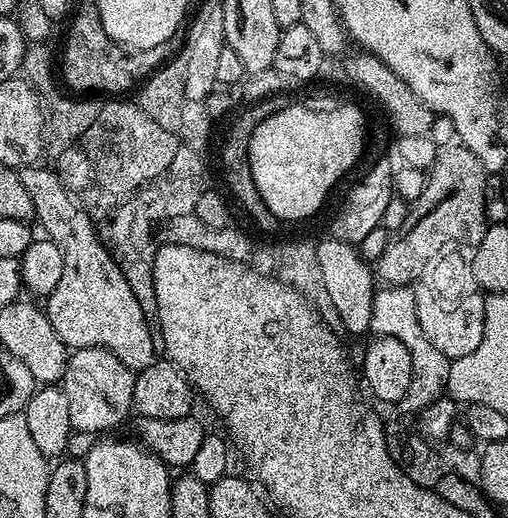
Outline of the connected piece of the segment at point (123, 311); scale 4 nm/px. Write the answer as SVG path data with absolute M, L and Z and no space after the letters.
M42 166L23 167L20 174L28 197L32 197L37 226L46 230L43 231L45 238L57 245L64 261L56 289L44 299L44 310L48 321L52 321L52 329L56 329L67 348L103 347L116 353L130 371L148 369L148 365L156 361L156 335L151 320L150 323L146 320L148 311L143 300L132 293L128 277L120 273L120 265L116 265L103 245L95 220L83 204L65 187L57 170L50 168L49 171Z

